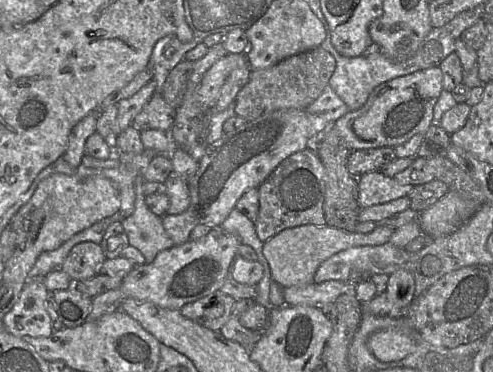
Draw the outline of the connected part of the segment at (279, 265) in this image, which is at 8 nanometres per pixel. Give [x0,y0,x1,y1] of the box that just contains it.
[262,225,395,288]

